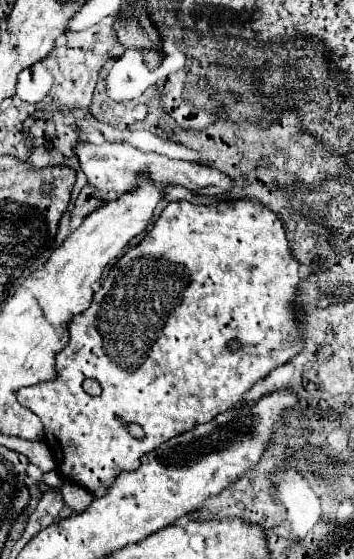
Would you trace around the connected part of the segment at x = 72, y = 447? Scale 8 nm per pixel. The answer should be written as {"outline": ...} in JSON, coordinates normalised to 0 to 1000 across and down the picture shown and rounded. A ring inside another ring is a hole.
{"outline":[[[525,358],[508,361],[480,361],[463,379],[452,383],[452,390],[441,394],[435,408],[407,422],[407,429],[362,447],[316,479],[316,487],[299,494],[299,501],[288,504],[282,519],[271,519],[266,526],[266,540],[260,547],[237,558],[220,562],[203,572],[198,583],[198,612],[181,626],[169,626],[169,633],[158,633],[158,676],[147,683],[107,683],[102,691],[85,694],[56,694],[45,701],[51,719],[73,730],[85,730],[124,758],[124,787],[141,798],[158,826],[164,826],[164,841],[181,855],[237,869],[254,884],[266,884],[271,891],[294,887],[316,862],[328,859],[328,848],[345,844],[373,844],[395,834],[395,819],[435,805],[441,798],[452,798],[458,791],[492,784],[497,776],[514,776],[525,769],[542,769],[554,758],[576,758],[593,755],[605,744],[616,744],[621,737],[655,730],[667,719],[678,719],[678,712],[740,676],[751,676],[774,658],[808,651],[814,644],[825,644],[864,615],[864,605],[847,597],[847,544],[836,540],[842,530],[842,508],[847,508],[847,494],[842,494],[842,465],[825,454],[819,433],[808,426],[802,404],[791,397],[791,390],[751,369],[740,369],[734,361],[718,358],[661,358],[661,361],[621,361],[621,365],[542,365]],[[650,608],[672,608],[684,615],[678,626],[644,626],[644,612]],[[243,676],[266,676],[277,680],[288,705],[282,708],[254,708],[237,701],[232,683]],[[356,755],[384,755],[407,766],[407,784],[384,787],[362,776]]]}

